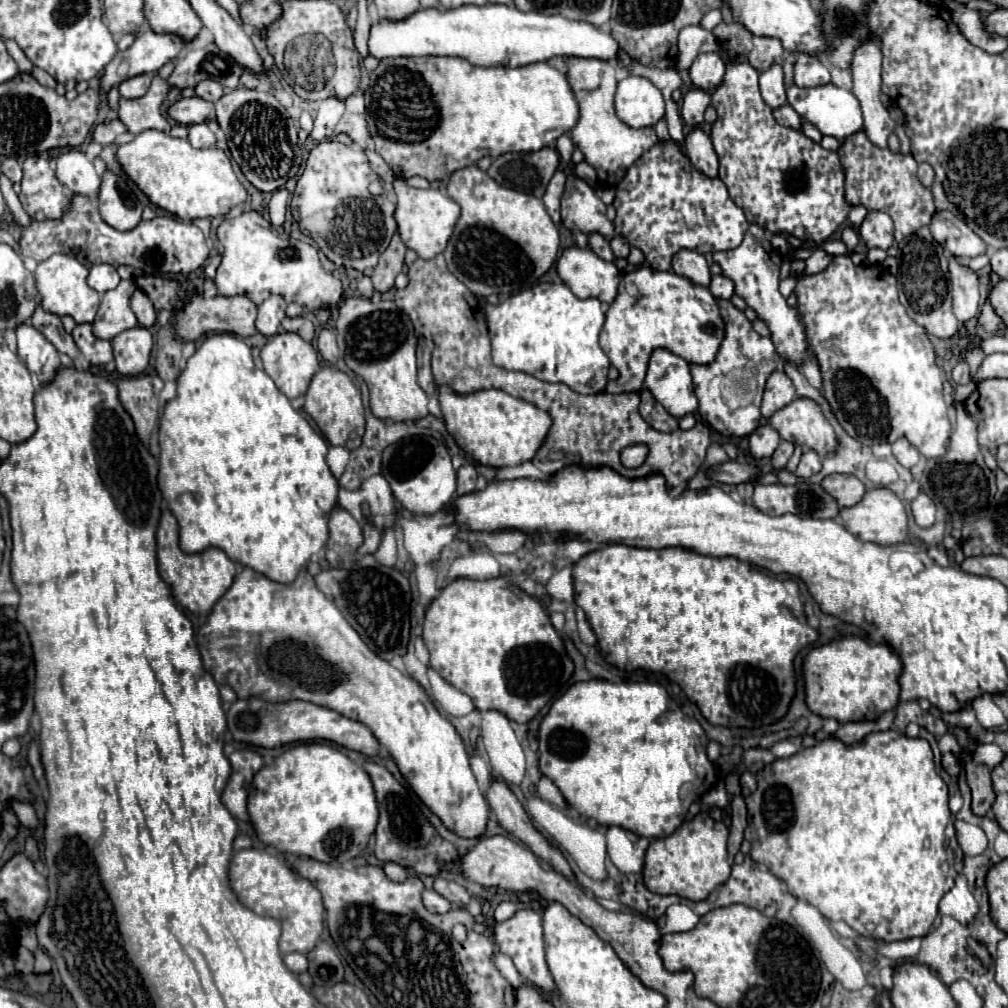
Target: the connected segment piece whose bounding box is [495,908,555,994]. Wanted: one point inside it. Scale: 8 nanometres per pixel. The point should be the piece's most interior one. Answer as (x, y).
(521, 937)

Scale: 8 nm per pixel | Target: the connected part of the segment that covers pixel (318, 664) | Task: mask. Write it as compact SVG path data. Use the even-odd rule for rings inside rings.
M243 568L243 572L235 576L233 586L213 606L205 626L197 632L197 640L205 670L211 672L219 686L231 686L237 698L259 696L263 700L289 700L293 696L313 704L323 704L351 720L367 724L375 738L381 742L381 746L391 752L403 778L409 782L415 794L433 814L443 820L443 824L451 832L455 832L459 838L485 836L491 808L481 792L477 778L471 772L465 744L455 732L453 724L437 712L431 698L413 678L403 676L397 668L393 668L387 660L375 656L367 648L367 644L363 644L359 634L351 628L351 624L347 624L347 620L339 612L339 608L335 608L335 604L331 604L331 600L323 596L307 570L301 570L291 586L285 586L265 578L259 572L253 572L251 568ZM331 680L335 682L329 690L307 690L323 688L323 684L331 684Z

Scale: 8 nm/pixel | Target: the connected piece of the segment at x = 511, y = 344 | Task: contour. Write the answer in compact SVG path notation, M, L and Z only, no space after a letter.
M537 284L507 298L503 304L485 304L483 310L497 366L525 372L545 382L567 384L579 394L605 390L609 358L599 346L605 314L597 298L579 300L565 284Z

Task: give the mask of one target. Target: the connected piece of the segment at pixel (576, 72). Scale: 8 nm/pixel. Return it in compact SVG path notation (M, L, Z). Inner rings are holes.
M567 60L567 78L573 88L573 94L579 102L579 122L571 130L571 136L579 150L585 154L585 162L591 164L603 186L617 186L631 164L635 164L645 152L657 144L653 128L629 128L623 124L613 108L613 96L617 88L615 64L603 64L601 60Z

